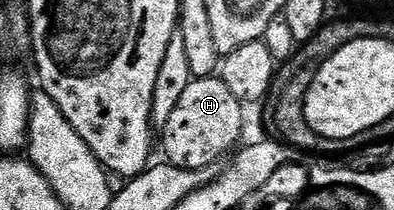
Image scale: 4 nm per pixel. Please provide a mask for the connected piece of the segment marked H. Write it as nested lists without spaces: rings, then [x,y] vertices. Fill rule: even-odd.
[[[220,78],[191,79],[188,90],[180,97],[172,118],[160,130],[165,159],[177,166],[198,172],[202,168],[217,165],[217,160],[239,147],[242,136],[242,112],[244,106],[228,91]]]

